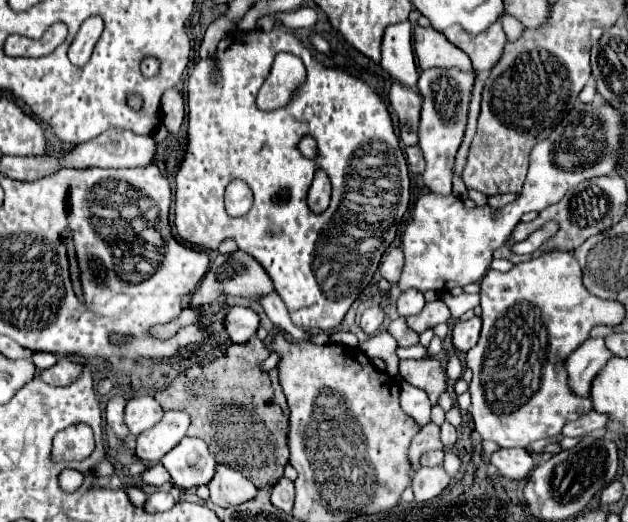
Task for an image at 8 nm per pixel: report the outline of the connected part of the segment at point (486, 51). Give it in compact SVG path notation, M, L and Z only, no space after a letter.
M494 23L488 31L480 35L472 35L462 27L450 27L448 31L444 31L444 35L448 37L448 41L452 41L456 47L468 53L476 73L490 71L498 63L506 45L506 35L500 23Z

